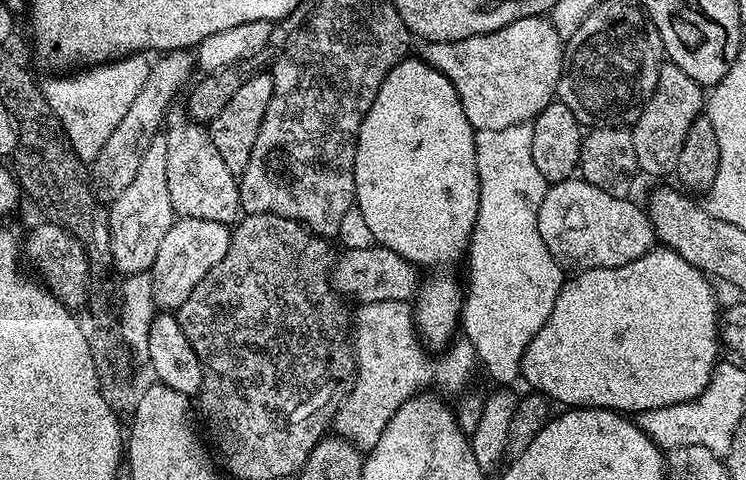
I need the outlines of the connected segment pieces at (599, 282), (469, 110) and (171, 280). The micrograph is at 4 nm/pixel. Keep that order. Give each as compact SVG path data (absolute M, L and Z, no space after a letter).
M653 246L650 251L630 262L626 266L617 268L603 268L602 270L586 270L575 273L571 278L565 279L558 294L554 308L550 311L545 325L542 326L533 340L525 348L522 354L520 376L529 384L529 389L535 390L539 395L548 397L549 401L560 406L574 408L609 408L612 412L621 414L639 414L646 410L658 410L662 406L674 406L678 402L690 402L706 390L706 386L712 378L718 361L721 359L722 341L720 339L721 305L716 305L716 292L713 281L705 276L690 262L686 262L683 251L672 248L660 248Z
M547 15L518 18L518 22L502 26L502 30L478 34L474 38L462 38L458 42L424 42L419 46L419 59L450 78L454 90L458 90L462 110L466 110L466 118L470 118L470 126L476 131L501 130L516 123L531 122L546 105L557 99L565 41L560 39L558 30L554 30Z
M206 218L173 219L162 246L158 246L158 258L154 258L150 269L152 276L152 300L160 310L179 310L182 302L190 298L194 286L226 258L226 250L232 241L229 225L222 222L208 222Z

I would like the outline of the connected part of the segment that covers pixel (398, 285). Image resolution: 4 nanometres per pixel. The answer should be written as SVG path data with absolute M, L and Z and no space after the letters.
M374 243L366 246L366 250L344 248L337 255L336 262L332 265L332 286L341 297L349 301L356 300L357 305L395 300L411 301L422 284L421 277L416 275L417 269L406 258L402 258L402 254L394 254L394 250Z

